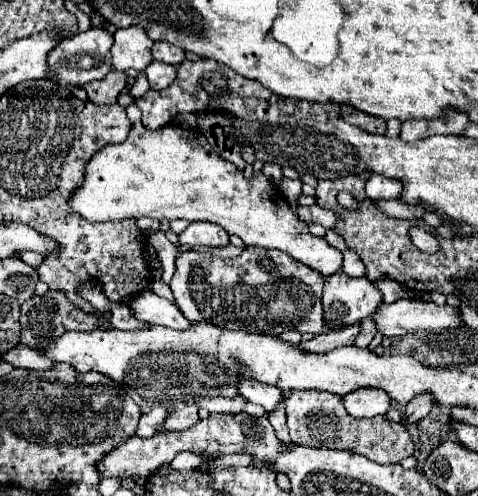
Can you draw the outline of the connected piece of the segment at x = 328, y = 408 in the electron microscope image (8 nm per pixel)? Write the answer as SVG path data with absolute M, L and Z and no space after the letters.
M293 391L287 397L287 425L289 425L289 435L293 443L305 445L305 447L325 447L325 449L343 449L343 451L353 451L359 453L375 463L399 463L403 457L413 455L413 439L409 429L403 423L393 423L385 415L377 415L371 419L363 417L351 417L345 407L343 407L343 397L333 395L329 391Z

